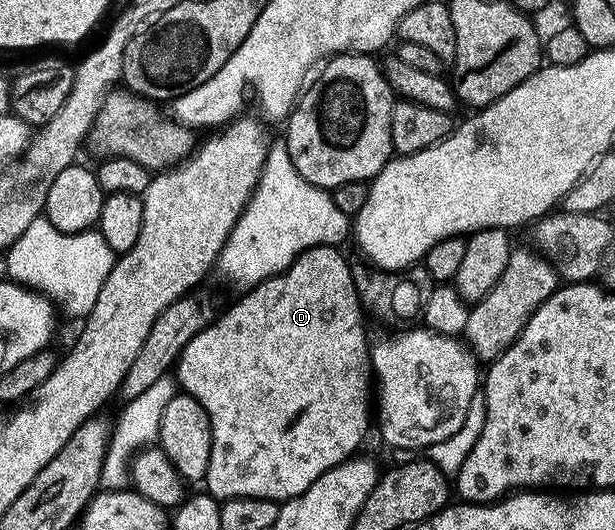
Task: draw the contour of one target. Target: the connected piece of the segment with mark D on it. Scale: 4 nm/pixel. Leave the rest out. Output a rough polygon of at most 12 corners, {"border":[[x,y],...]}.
{"border":[[308,249],[176,360],[205,490],[295,499],[372,423],[350,263]]}

